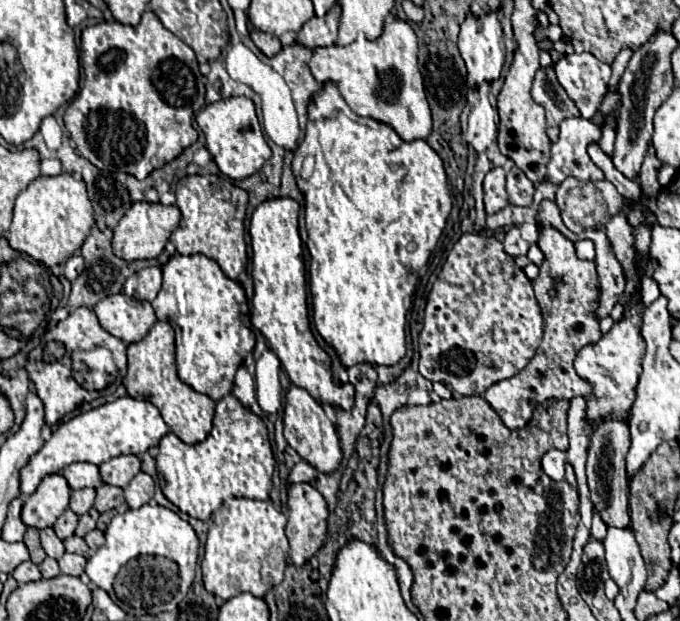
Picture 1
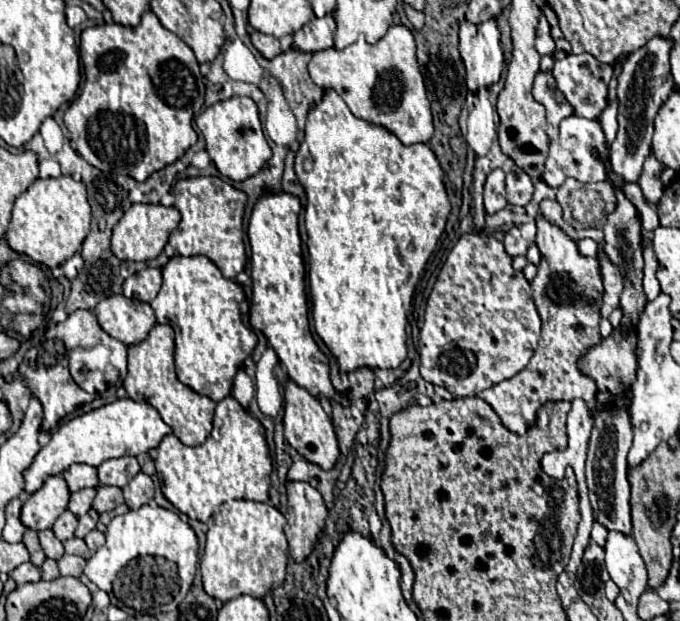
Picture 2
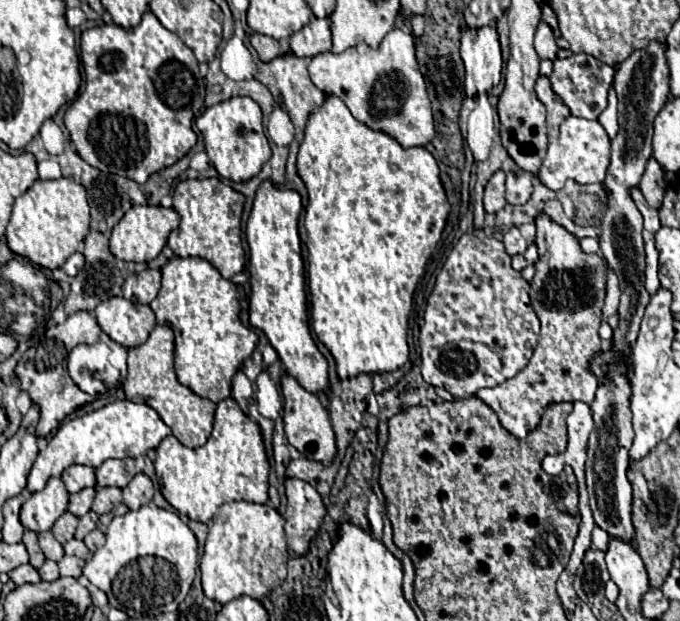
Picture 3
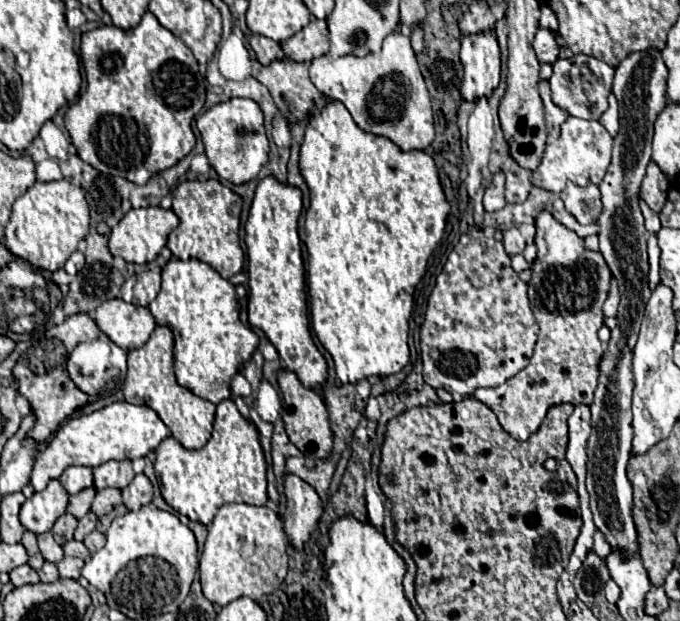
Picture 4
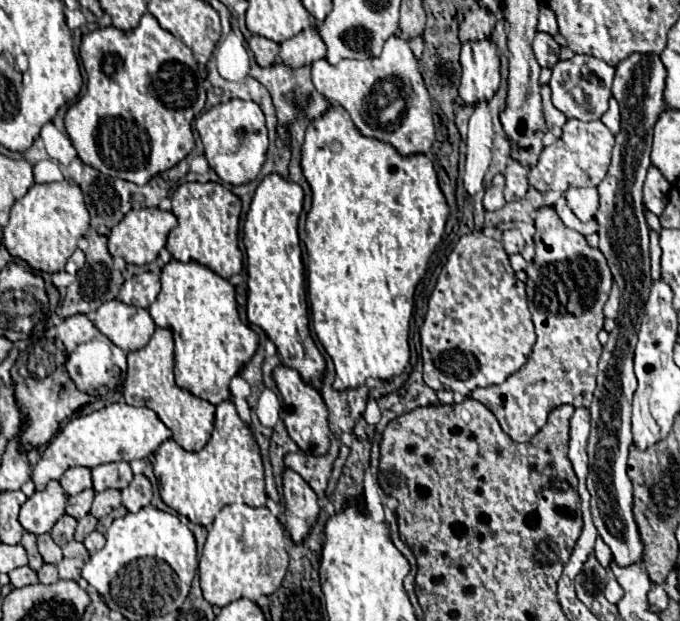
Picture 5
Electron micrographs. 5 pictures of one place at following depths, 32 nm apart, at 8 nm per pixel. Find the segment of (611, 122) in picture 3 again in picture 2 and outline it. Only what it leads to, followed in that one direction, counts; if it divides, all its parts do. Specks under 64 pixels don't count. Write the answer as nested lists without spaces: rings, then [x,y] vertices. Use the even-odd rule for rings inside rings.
[[[610,88],[610,98],[608,98],[610,102],[608,102],[608,108],[600,114],[600,118],[598,118],[598,122],[600,122],[600,126],[602,126],[602,130],[604,130],[604,134],[606,134],[606,140],[608,140],[608,144],[614,140],[614,134],[616,134],[616,130],[618,130],[618,122],[616,122],[616,108],[614,108],[614,96],[612,96],[612,88]]]

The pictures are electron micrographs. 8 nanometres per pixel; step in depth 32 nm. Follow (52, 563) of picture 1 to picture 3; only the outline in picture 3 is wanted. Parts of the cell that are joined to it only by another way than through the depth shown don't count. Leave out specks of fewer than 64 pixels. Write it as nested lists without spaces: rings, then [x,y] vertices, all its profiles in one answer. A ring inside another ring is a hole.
[[[46,560],[44,566],[42,566],[38,572],[40,572],[40,578],[42,578],[44,582],[54,582],[54,580],[60,578],[60,574],[58,574],[58,564],[52,562],[52,560]]]

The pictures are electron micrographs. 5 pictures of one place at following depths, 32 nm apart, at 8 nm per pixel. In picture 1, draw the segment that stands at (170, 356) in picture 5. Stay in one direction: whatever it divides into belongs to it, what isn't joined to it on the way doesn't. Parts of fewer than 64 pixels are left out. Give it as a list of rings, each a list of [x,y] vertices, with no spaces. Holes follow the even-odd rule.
[[[156,322],[144,340],[128,346],[128,374],[124,378],[124,386],[128,396],[152,402],[160,410],[164,422],[182,442],[200,444],[210,434],[216,402],[180,382],[174,364],[174,330],[168,322]]]

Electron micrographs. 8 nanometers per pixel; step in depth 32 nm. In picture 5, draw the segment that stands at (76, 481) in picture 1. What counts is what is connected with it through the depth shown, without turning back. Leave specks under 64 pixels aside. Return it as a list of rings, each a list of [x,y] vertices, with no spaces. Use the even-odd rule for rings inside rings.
[[[68,468],[60,478],[60,486],[64,488],[68,496],[74,496],[86,488],[92,488],[90,470],[88,468]]]

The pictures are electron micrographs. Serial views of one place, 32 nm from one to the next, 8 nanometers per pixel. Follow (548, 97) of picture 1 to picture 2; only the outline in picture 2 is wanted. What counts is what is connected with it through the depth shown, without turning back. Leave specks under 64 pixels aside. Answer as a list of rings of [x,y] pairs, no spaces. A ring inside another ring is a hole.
[[[540,72],[534,80],[534,98],[546,108],[546,120],[548,120],[548,136],[558,136],[558,124],[562,122],[562,116],[572,114],[572,106],[564,100],[564,96],[554,88],[554,78],[550,72]]]

